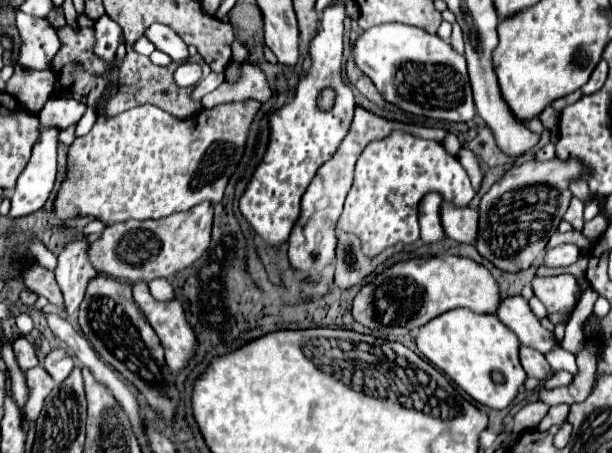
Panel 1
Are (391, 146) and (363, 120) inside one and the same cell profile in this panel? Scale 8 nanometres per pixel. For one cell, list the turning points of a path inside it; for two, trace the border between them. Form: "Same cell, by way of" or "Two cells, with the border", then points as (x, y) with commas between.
Two cells, with the border (343, 210), (346, 197), (353, 185), (356, 163), (369, 144), (385, 139), (390, 136), (390, 133), (396, 131), (403, 131), (414, 137), (441, 143)

